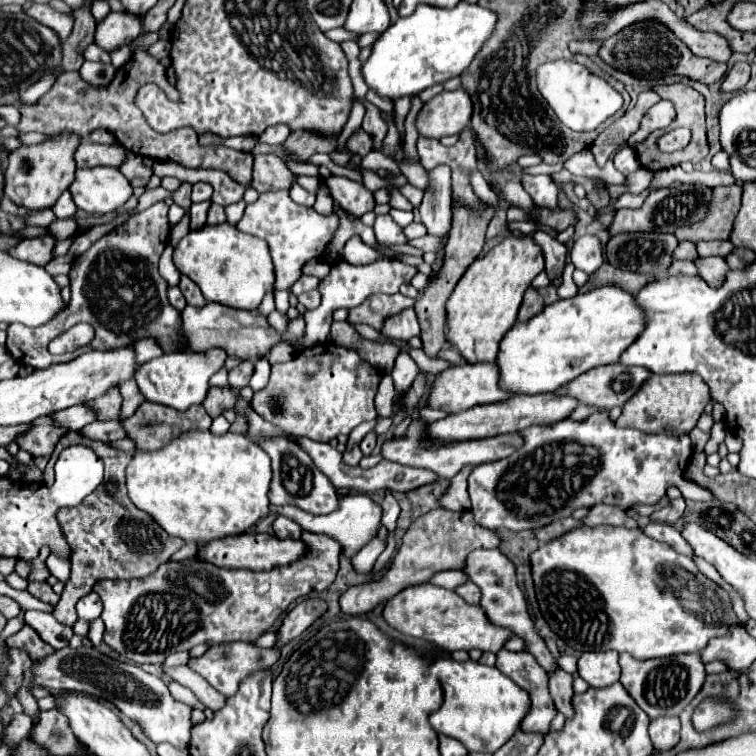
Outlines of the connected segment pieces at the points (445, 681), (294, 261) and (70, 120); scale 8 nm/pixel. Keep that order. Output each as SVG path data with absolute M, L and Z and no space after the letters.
M444 658L430 664L430 674L440 680L444 692L444 704L429 716L430 726L438 734L446 734L462 742L468 752L494 754L512 738L522 716L526 716L530 708L526 690L514 684L514 680L510 680L498 668L490 668L474 660L456 662L452 658Z
M278 190L278 192L264 192L254 204L248 204L236 228L244 234L252 234L268 242L276 274L274 290L288 290L300 278L302 264L306 264L310 258L324 256L326 244L332 240L338 228L338 216L336 214L322 216L314 212L314 208L296 204L290 198L288 190Z
M136 48L132 54L132 60L124 64L122 68L118 68L114 78L106 86L92 86L84 82L80 72L62 72L56 78L54 86L36 104L20 106L22 120L18 124L18 130L42 132L42 134L72 132L80 138L86 138L94 130L102 128L114 134L120 146L124 146L126 150L138 156L148 156L160 162L176 162L186 168L224 170L230 176L234 176L238 182L248 184L252 178L252 154L250 152L240 152L240 150L232 150L226 146L200 146L196 132L192 128L180 128L170 134L160 134L148 126L142 110L134 102L138 90L148 82L158 84L170 96L170 100L178 98L178 92L168 82L166 66L162 66L158 58L150 56L146 48Z

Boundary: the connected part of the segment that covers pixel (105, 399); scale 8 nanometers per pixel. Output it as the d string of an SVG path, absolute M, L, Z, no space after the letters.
M114 388L114 392L108 392L106 396L100 396L98 400L94 400L90 404L98 404L98 420L116 420L118 408L122 404L122 396L120 396L118 388Z

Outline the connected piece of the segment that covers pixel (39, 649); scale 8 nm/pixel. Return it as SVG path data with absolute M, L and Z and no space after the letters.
M24 624L24 628L20 632L16 632L14 636L10 636L6 640L6 644L10 646L18 646L18 648L24 648L32 660L38 660L38 656L46 656L50 652L54 652L36 632L34 628L30 628L28 624Z

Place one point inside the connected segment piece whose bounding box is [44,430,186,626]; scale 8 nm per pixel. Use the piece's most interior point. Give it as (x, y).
(109, 537)

